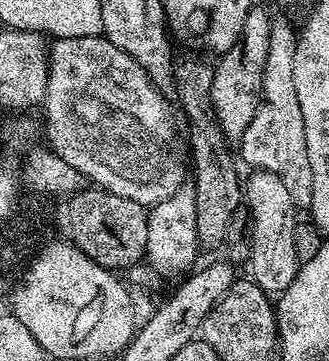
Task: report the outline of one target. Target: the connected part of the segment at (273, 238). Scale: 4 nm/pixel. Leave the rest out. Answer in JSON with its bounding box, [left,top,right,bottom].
[244,171,299,294]

